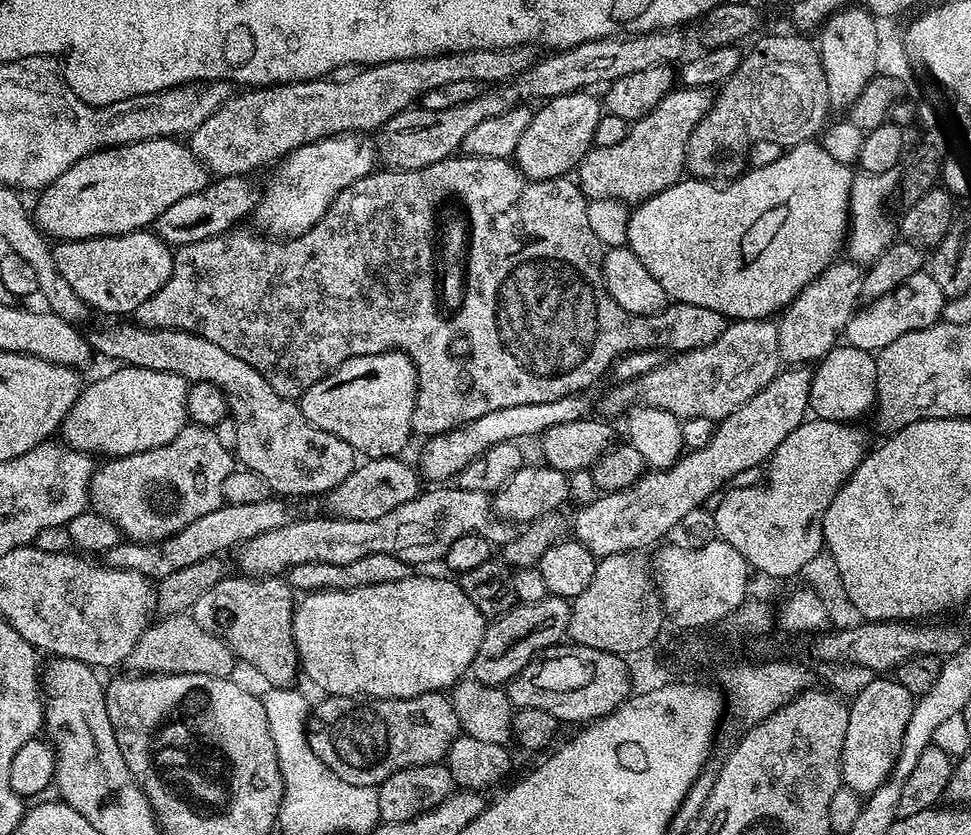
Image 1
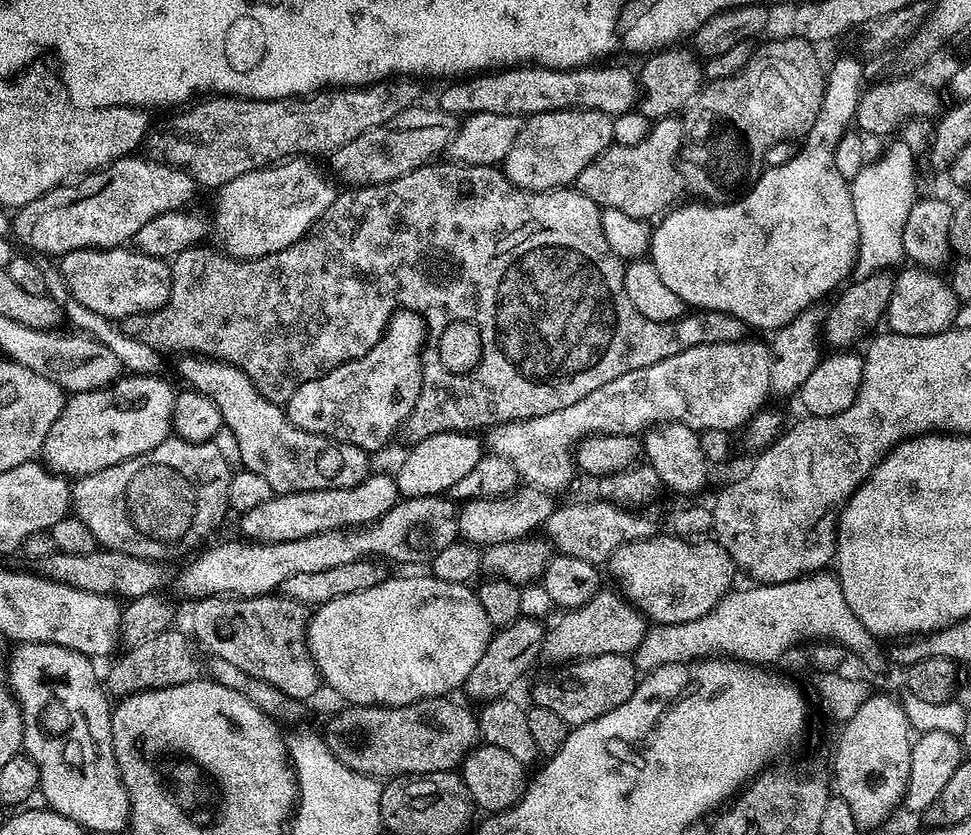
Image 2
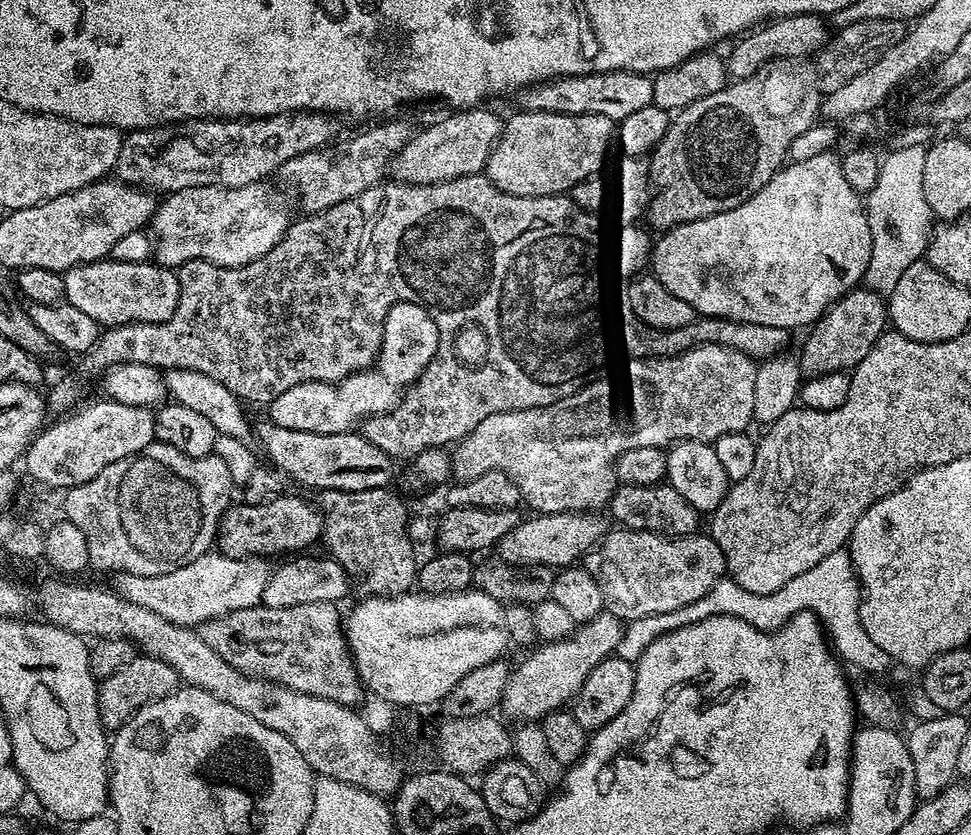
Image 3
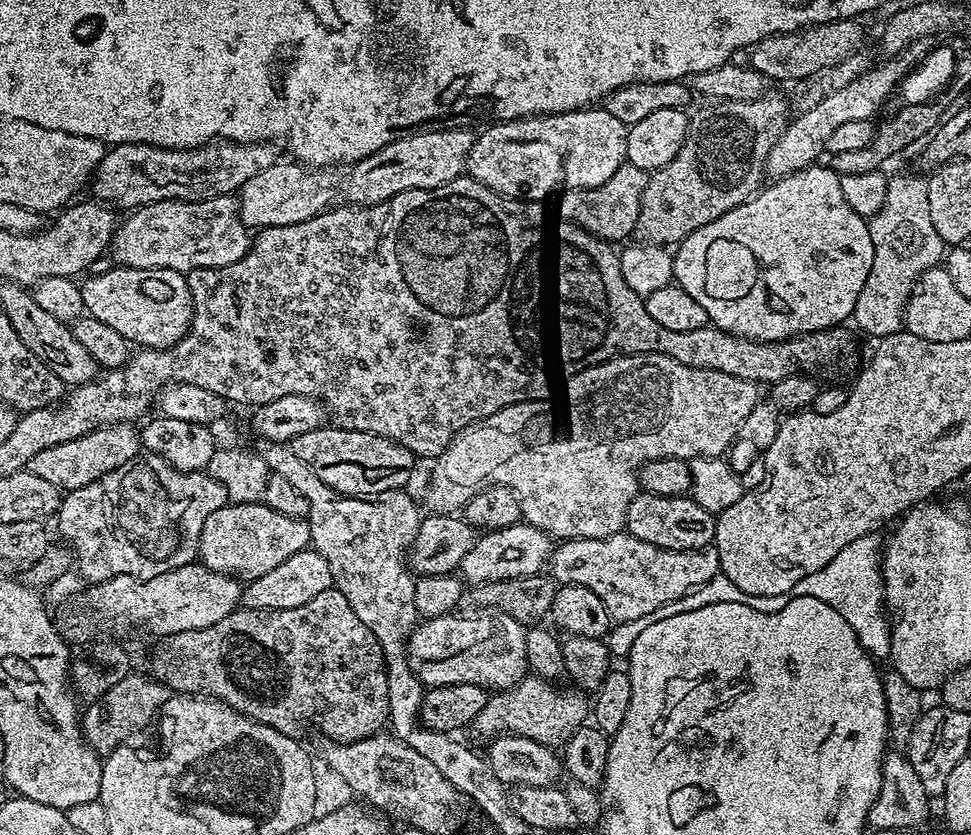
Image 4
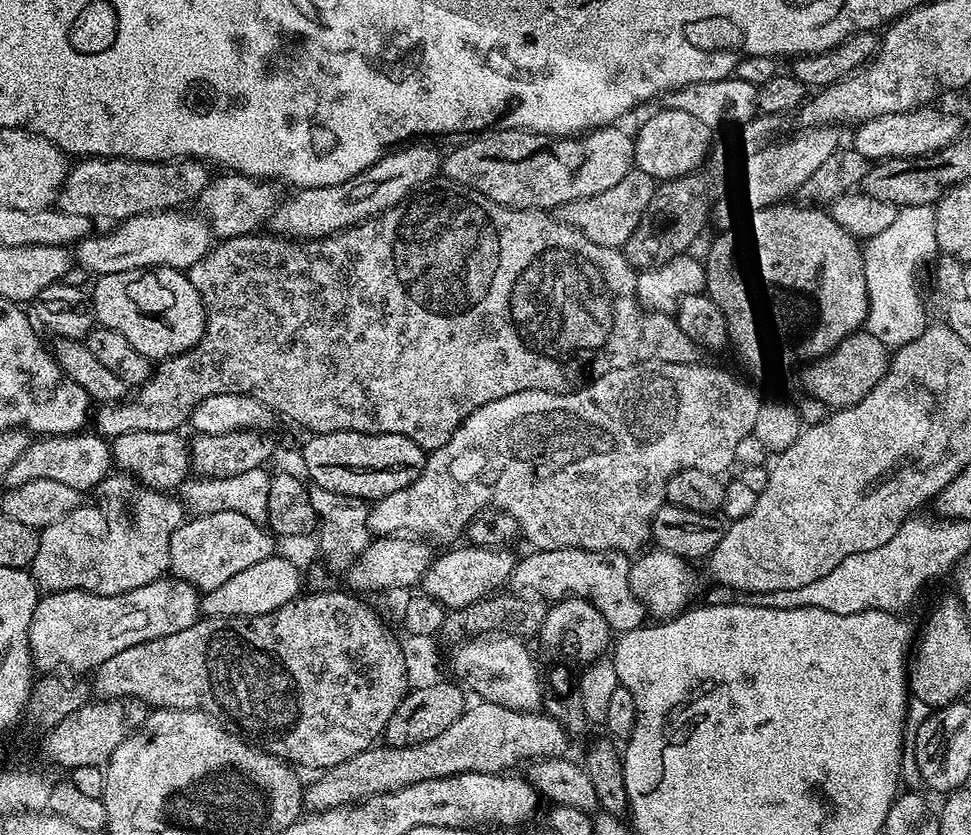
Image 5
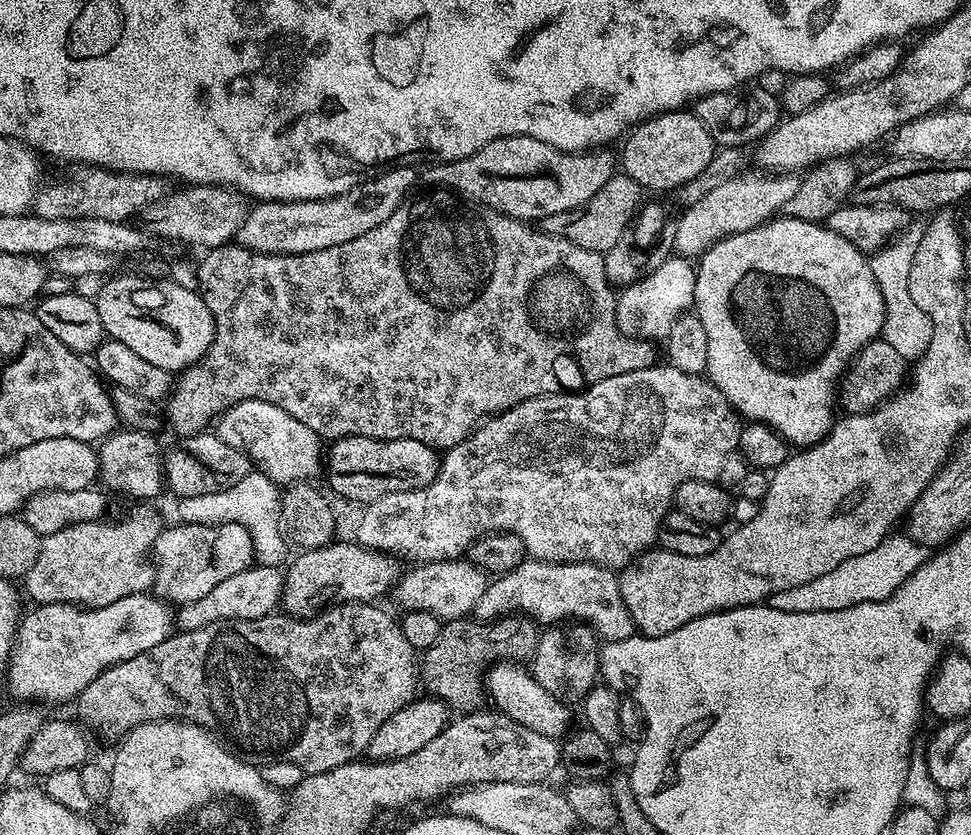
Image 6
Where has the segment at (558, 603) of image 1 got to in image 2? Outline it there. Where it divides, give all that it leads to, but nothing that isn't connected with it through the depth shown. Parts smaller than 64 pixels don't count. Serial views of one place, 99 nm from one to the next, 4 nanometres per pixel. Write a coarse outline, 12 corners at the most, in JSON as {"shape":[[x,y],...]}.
{"shape":[[521,618],[501,628],[464,679],[487,702],[508,692],[542,656],[546,628]]}

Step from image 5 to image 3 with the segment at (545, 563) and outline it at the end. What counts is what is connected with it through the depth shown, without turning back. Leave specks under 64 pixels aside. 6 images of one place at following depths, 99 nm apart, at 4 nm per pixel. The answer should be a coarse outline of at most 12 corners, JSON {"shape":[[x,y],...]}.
{"shape":[[609,531],[586,557],[622,622],[725,579],[719,539]]}

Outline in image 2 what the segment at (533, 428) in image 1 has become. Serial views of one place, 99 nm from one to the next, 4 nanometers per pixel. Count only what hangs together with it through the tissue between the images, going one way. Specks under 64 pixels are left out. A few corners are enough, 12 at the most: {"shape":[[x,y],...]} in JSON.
{"shape":[[471,433],[430,435],[394,479],[403,499],[445,495],[484,455]]}

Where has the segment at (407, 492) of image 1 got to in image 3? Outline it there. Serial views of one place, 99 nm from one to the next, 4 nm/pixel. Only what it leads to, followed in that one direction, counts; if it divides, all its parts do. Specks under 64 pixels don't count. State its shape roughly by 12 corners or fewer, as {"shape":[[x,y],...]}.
{"shape":[[285,494],[236,502],[220,519],[225,556],[287,557],[321,539],[315,503]]}

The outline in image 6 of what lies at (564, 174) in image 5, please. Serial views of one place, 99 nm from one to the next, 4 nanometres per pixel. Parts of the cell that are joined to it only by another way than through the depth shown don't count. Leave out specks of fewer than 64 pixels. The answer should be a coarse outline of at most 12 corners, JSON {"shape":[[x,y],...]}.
{"shape":[[500,136],[422,180],[525,222],[559,218],[614,175],[608,150]]}

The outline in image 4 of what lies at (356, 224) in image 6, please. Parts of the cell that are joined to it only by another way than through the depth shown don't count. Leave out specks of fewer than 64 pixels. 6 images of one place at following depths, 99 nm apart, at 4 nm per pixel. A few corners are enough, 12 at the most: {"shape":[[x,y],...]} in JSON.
{"shape":[[416,130],[351,165],[349,205],[465,175],[473,133]]}

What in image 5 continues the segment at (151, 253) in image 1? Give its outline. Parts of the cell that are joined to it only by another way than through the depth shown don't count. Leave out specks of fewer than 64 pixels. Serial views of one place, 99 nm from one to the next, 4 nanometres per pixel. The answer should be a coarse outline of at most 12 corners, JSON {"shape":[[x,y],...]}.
{"shape":[[178,268],[95,277],[97,321],[153,362],[188,352],[204,303]]}

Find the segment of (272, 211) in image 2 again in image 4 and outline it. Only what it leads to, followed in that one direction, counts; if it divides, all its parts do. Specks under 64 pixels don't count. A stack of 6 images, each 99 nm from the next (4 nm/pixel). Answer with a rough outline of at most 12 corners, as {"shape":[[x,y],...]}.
{"shape":[[235,195],[125,215],[125,268],[221,268],[249,250]]}

